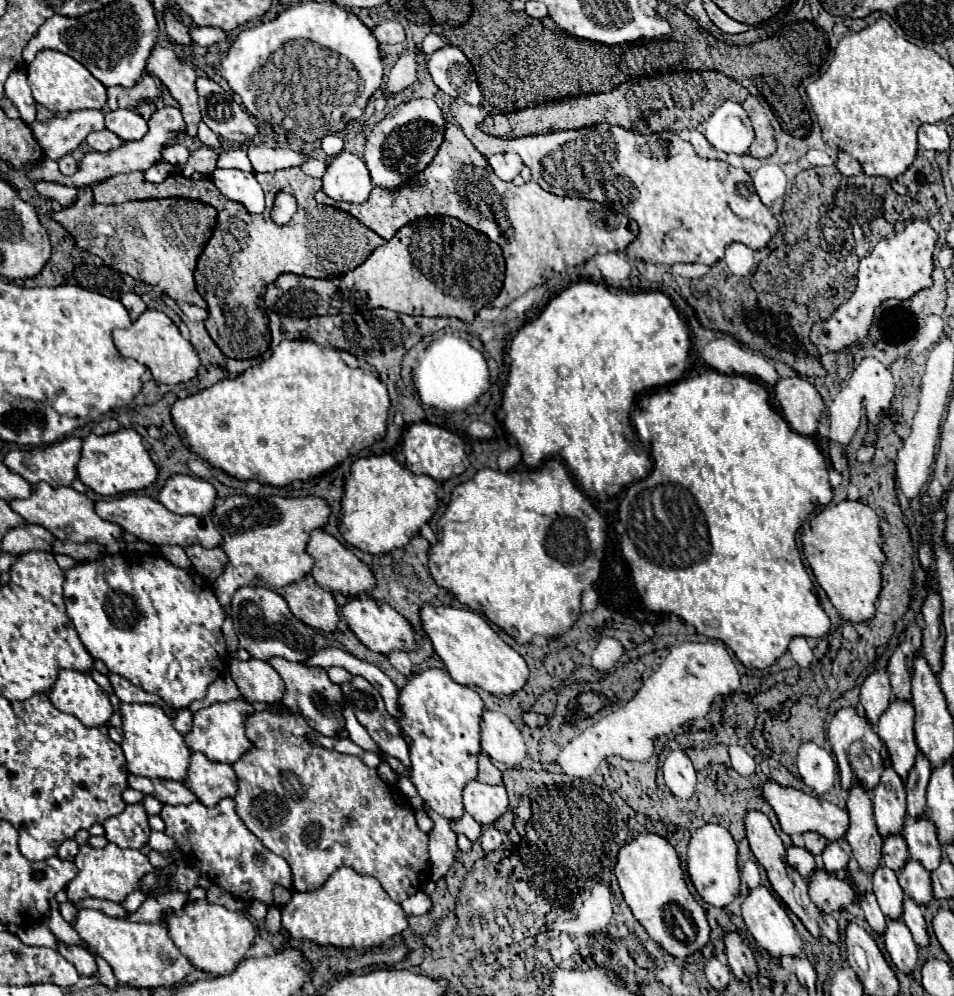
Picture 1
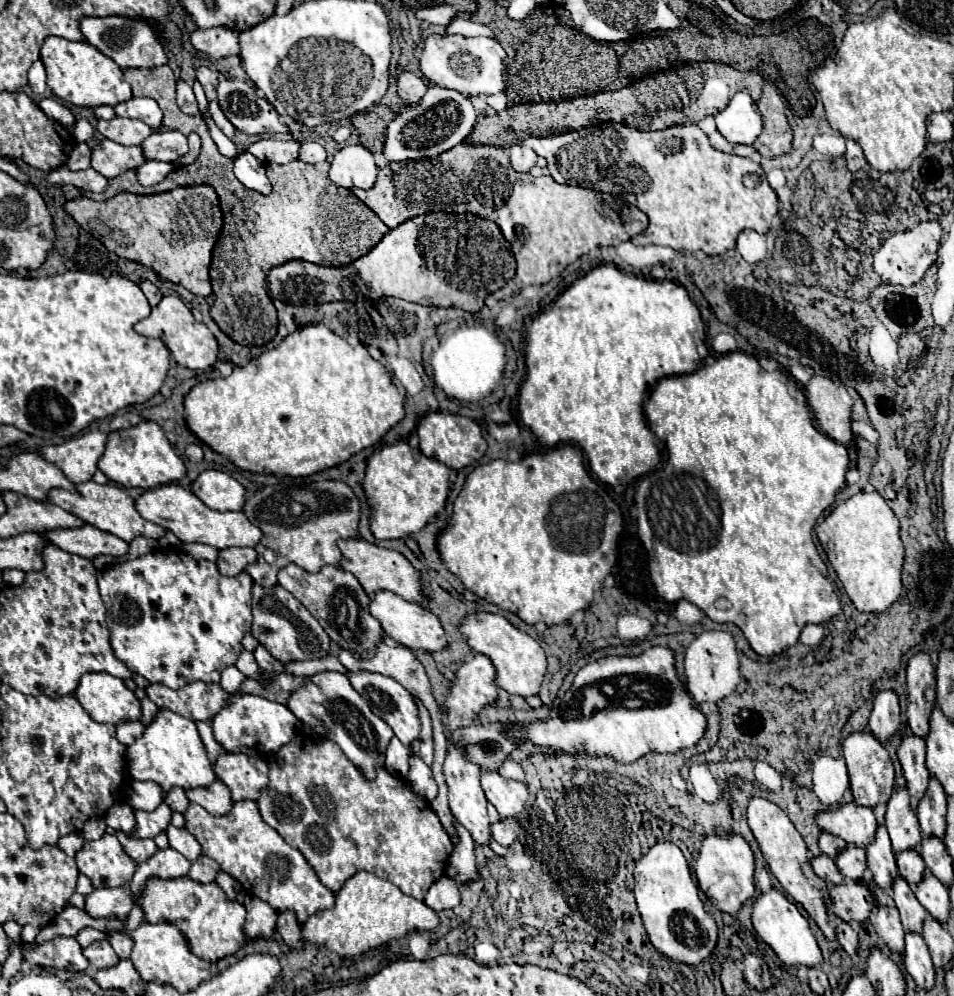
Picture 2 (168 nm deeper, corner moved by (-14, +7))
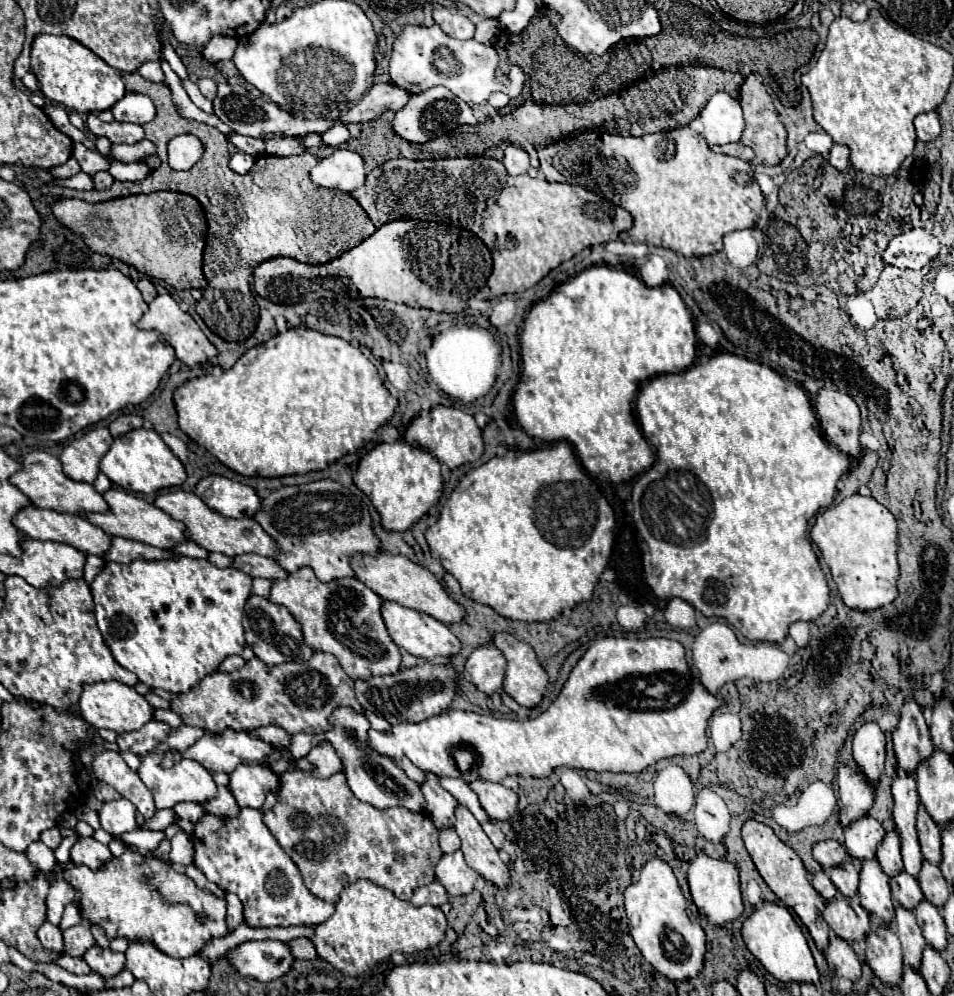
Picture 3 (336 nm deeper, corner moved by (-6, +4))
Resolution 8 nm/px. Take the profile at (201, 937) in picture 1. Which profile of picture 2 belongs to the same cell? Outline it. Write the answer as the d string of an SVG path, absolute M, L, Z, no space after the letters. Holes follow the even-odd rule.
M188 876L170 878L170 880L148 878L140 894L134 896L134 902L142 908L146 922L174 924L186 936L190 950L206 962L214 964L216 960L228 954L234 954L246 942L244 930L242 930L246 908L238 902L228 900L216 882L202 884L202 882L190 880Z

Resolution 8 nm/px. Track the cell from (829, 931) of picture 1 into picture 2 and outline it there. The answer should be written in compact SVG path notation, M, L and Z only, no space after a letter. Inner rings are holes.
M838 922L836 940L840 942L840 946L844 948L844 952L848 956L856 954L856 950L858 950L858 934L854 932L854 928L848 922Z

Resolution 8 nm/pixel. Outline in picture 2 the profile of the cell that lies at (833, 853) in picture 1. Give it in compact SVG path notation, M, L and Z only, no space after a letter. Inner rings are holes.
M848 846L846 850L840 852L840 856L836 858L838 870L842 872L842 876L862 882L862 874L866 870L866 850L860 846Z

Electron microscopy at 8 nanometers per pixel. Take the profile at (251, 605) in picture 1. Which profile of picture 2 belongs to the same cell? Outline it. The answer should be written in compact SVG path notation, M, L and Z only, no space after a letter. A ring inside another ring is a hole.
M254 586L252 588L252 636L282 664L296 660L318 660L330 650L330 638L318 620L282 586Z

